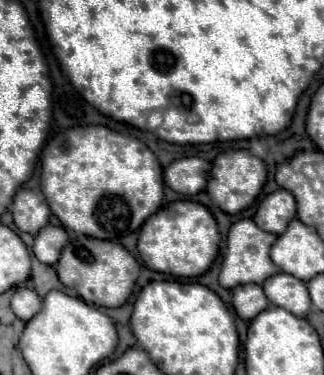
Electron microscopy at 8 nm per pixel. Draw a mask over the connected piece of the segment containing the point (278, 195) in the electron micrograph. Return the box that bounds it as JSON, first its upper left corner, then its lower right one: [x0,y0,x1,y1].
[253,190,295,234]

